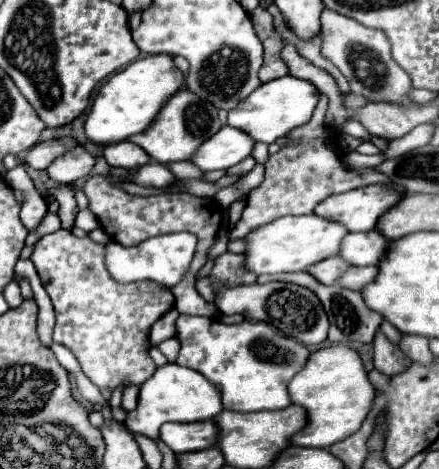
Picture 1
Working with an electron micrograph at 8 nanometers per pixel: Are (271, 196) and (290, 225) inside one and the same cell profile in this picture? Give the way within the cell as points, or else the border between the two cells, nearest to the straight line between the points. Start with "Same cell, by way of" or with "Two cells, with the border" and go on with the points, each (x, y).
Two cells, with the border (246, 239), (252, 231), (270, 224), (273, 220), (278, 220), (283, 216), (302, 216), (314, 213)

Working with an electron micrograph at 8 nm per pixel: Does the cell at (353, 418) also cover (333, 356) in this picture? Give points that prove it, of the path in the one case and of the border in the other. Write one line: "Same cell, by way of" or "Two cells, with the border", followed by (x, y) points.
Same cell, by way of (361, 384)

